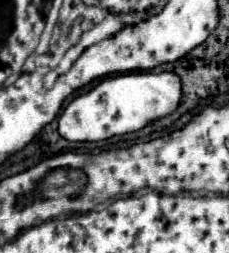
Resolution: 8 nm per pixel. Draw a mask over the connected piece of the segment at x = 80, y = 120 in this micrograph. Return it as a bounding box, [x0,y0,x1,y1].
[58,73,180,141]

